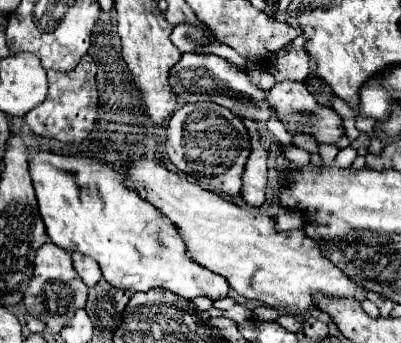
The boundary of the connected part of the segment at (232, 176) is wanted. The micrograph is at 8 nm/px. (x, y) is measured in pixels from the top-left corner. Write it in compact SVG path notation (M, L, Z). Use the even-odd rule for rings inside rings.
M189 104L179 108L167 126L167 156L169 160L185 174L193 176L197 184L209 186L209 190L223 192L227 196L237 196L241 190L241 174L245 168L245 160L251 152L249 146L249 134L243 126L241 120L231 120L231 118L219 118L219 120L189 120Z

